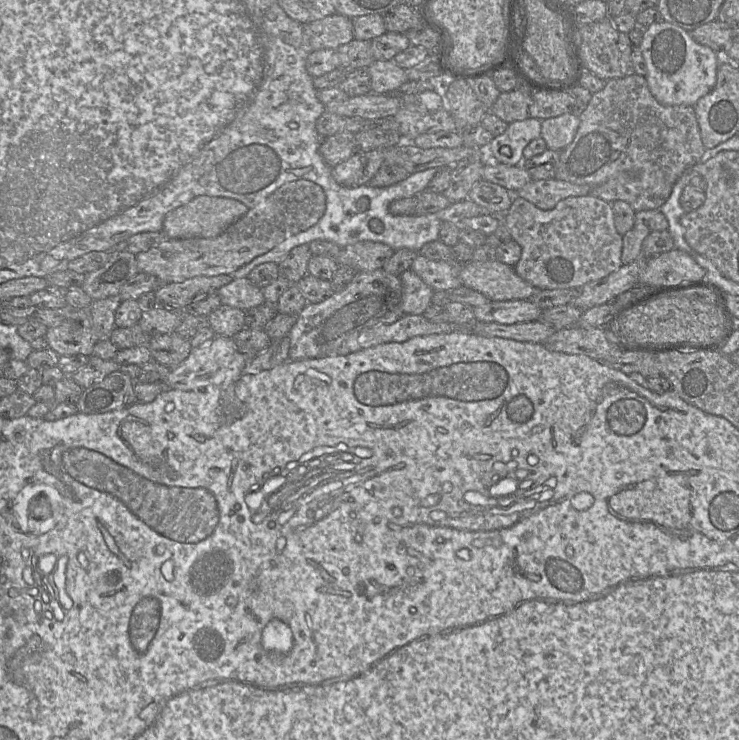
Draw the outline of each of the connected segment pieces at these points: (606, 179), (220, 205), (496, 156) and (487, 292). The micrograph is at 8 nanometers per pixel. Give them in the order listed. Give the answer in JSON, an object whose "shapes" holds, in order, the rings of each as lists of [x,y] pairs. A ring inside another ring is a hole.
{"shapes":[[[[632,74],[624,78],[606,80],[605,87],[592,95],[586,110],[579,116],[580,124],[572,143],[561,151],[557,166],[555,179],[567,181],[578,185],[589,185],[591,187],[588,195],[601,198],[610,204],[616,200],[623,200],[630,204],[635,212],[642,210],[659,209],[669,198],[673,186],[682,174],[700,163],[700,159],[706,148],[702,143],[699,124],[695,114],[694,106],[678,105],[665,106],[659,103],[650,92],[646,77]]],[[[199,196],[171,211],[164,219],[162,231],[169,239],[214,238],[248,211],[245,204],[235,199]]],[[[527,118],[508,124],[506,131],[494,137],[486,146],[486,158],[495,163],[507,165],[522,165],[524,160],[523,151],[534,139],[541,137],[542,120]],[[501,146],[509,146],[511,155],[501,153]]],[[[497,260],[464,264],[460,279],[462,286],[480,292],[492,302],[529,299],[540,290],[523,280],[514,267]]]]}

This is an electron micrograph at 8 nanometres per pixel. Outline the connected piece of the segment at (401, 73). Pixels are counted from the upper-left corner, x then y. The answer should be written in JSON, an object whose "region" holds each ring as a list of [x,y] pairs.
{"region":[[[376,60],[368,68],[371,91],[376,94],[395,94],[408,81],[406,70],[393,60]]]}

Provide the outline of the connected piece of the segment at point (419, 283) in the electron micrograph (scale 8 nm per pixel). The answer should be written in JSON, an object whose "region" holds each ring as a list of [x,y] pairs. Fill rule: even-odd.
{"region":[[[411,269],[400,275],[402,284],[402,310],[404,315],[419,315],[431,305],[434,290]]]}

